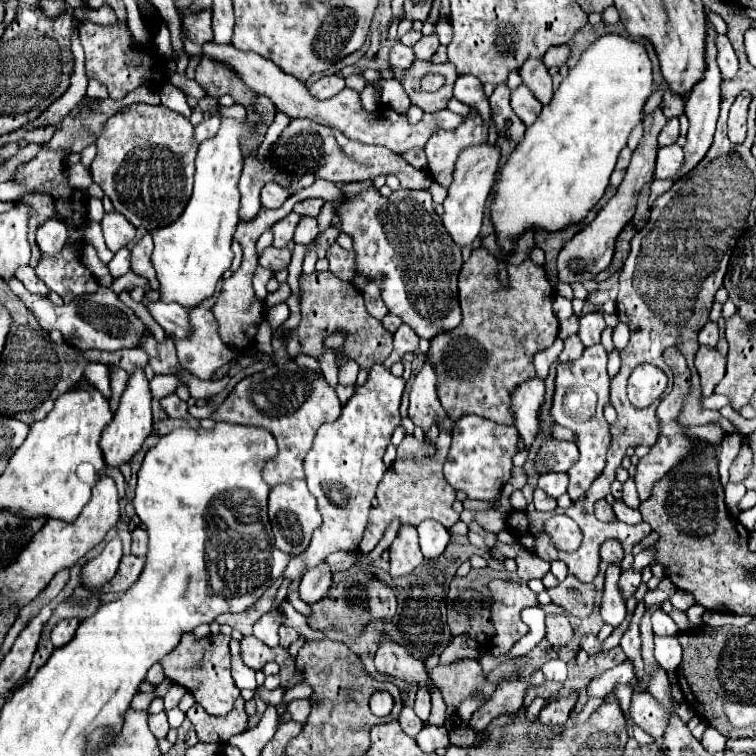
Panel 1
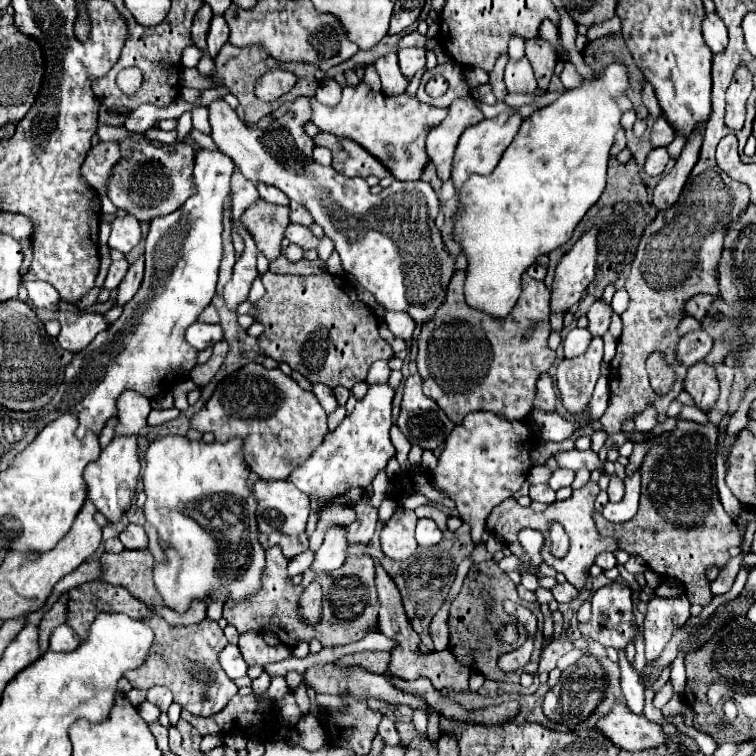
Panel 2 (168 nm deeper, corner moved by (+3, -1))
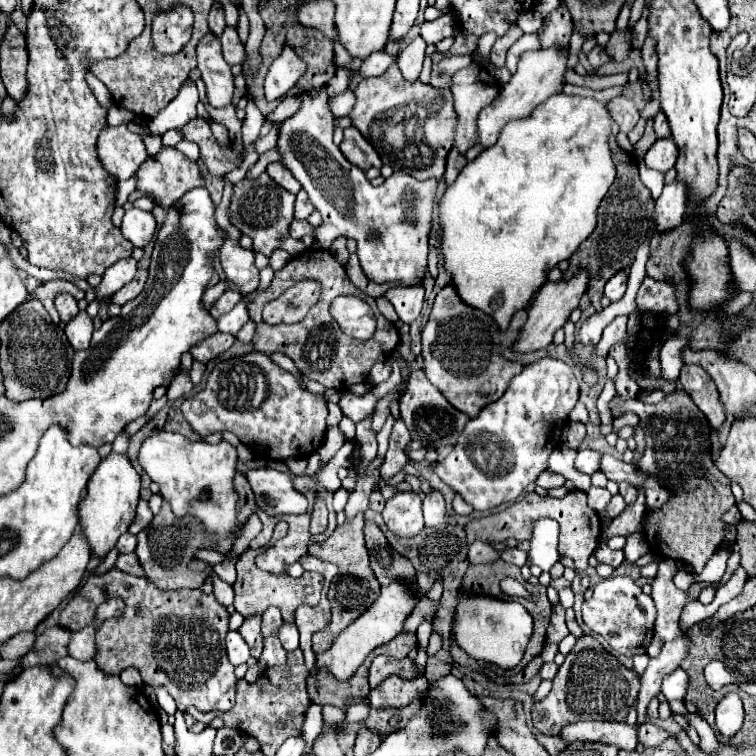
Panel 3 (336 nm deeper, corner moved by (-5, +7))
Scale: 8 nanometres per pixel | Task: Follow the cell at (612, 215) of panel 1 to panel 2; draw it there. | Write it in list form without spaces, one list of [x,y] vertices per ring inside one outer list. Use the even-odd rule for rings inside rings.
[[[600,226],[584,232],[572,250],[566,252],[558,262],[550,300],[552,310],[568,310],[582,298],[586,286],[594,280],[598,260],[598,232]]]

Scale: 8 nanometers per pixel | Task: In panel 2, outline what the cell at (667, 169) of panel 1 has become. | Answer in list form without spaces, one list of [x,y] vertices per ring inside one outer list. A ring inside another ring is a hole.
[[[654,148],[648,158],[646,158],[646,164],[644,164],[644,170],[650,174],[650,176],[660,176],[668,164],[670,156],[668,156],[668,150],[666,148]]]

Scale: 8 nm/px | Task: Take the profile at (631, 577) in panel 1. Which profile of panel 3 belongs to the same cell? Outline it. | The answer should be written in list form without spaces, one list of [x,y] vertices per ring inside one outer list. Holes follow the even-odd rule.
[[[610,576],[594,586],[594,594],[590,600],[584,600],[582,620],[592,632],[600,634],[618,654],[632,658],[636,654],[646,654],[646,648],[652,642],[656,608],[652,598],[644,594],[632,578]]]

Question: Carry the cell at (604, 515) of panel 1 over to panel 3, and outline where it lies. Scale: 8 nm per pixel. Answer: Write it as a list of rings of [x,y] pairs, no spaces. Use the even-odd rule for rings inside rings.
[[[676,388],[666,394],[666,400],[660,404],[642,404],[632,398],[624,404],[618,404],[618,396],[612,400],[614,406],[634,410],[640,416],[640,426],[646,432],[646,452],[640,460],[640,468],[646,472],[658,472],[660,482],[666,488],[672,488],[676,496],[664,504],[664,508],[650,510],[644,520],[644,534],[654,556],[668,556],[672,560],[684,560],[694,566],[694,572],[702,572],[716,544],[724,542],[724,522],[720,516],[736,504],[730,492],[730,480],[714,466],[710,454],[710,428],[704,420],[698,406],[684,392]]]

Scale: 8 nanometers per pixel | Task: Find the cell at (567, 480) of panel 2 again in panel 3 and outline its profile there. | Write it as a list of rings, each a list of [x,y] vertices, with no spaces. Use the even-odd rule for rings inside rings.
[[[580,450],[578,458],[576,458],[576,468],[584,474],[594,474],[600,470],[600,452],[596,450]]]

